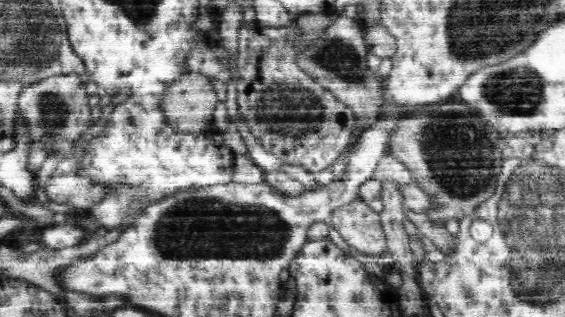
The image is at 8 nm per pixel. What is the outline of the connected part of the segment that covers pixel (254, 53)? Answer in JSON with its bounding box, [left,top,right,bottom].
[236,21,355,174]

